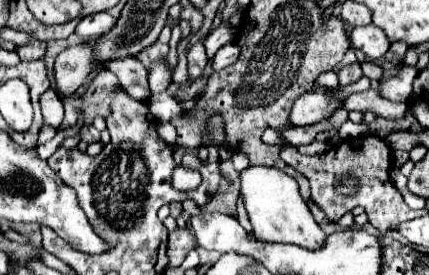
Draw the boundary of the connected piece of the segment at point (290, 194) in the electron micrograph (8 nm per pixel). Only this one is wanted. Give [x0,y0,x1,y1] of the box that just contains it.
[241,166,327,250]

